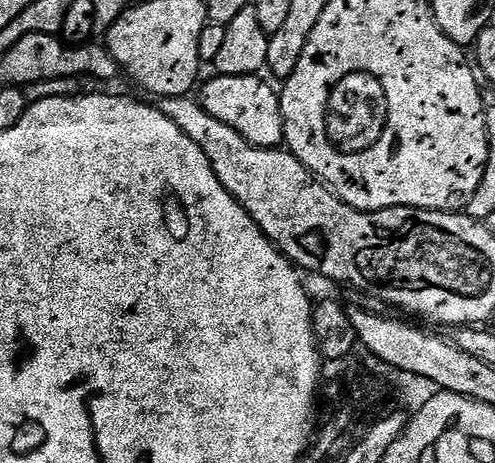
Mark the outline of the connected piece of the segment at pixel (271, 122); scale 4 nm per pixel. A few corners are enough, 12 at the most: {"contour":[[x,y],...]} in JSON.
{"contour":[[215,75],[201,102],[255,147],[283,143],[280,92]]}

